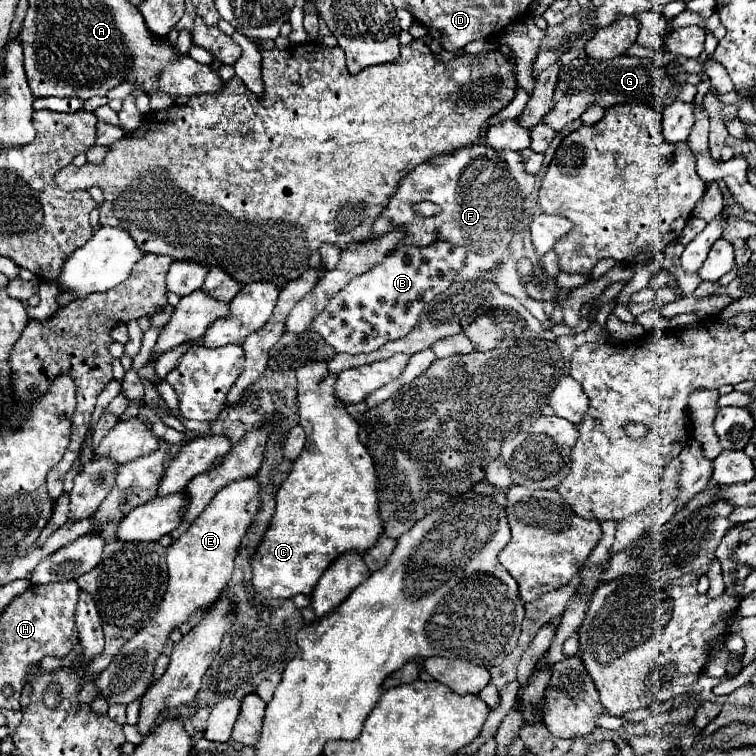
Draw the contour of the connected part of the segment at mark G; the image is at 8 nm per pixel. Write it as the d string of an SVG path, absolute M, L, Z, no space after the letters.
M661 53L653 59L621 55L609 61L597 61L593 57L579 57L561 69L555 87L553 111L549 111L549 115L545 115L541 123L547 123L555 131L561 131L569 121L579 119L581 113L587 111L587 107L593 103L599 103L605 109L619 103L639 103L663 109L677 99L681 85L685 85L685 77L687 73L667 53Z

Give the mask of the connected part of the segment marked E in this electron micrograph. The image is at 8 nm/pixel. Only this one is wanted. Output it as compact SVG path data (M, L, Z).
M255 477L239 479L237 483L229 483L217 493L217 499L209 503L209 507L191 523L189 531L185 531L177 541L167 547L167 567L169 567L169 585L163 597L163 603L157 609L157 615L141 629L125 647L113 663L95 677L97 695L107 699L109 705L129 705L139 699L147 691L147 681L153 677L155 659L163 653L169 635L175 627L181 627L189 621L191 615L203 613L209 609L227 587L233 573L233 559L237 555L239 543L251 525L255 513L259 509L259 485Z

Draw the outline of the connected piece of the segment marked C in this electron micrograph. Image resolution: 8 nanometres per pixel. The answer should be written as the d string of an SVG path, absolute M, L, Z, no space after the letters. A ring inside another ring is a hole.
M309 363L297 369L297 393L299 393L299 423L305 429L307 443L293 463L291 473L281 483L275 493L275 513L261 537L257 551L251 557L253 587L259 595L267 599L289 599L299 593L311 595L319 577L341 553L357 549L365 553L375 545L377 537L383 533L381 519L377 515L377 495L375 495L375 465L369 451L357 437L359 425L347 413L345 405L335 395L335 377L327 373L327 363Z

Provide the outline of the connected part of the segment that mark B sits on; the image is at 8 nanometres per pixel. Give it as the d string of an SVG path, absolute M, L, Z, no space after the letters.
M447 241L431 243L427 247L405 245L387 255L377 267L347 283L347 287L343 287L317 315L311 329L339 353L371 353L387 341L407 335L425 305L453 285L463 261L465 249Z

